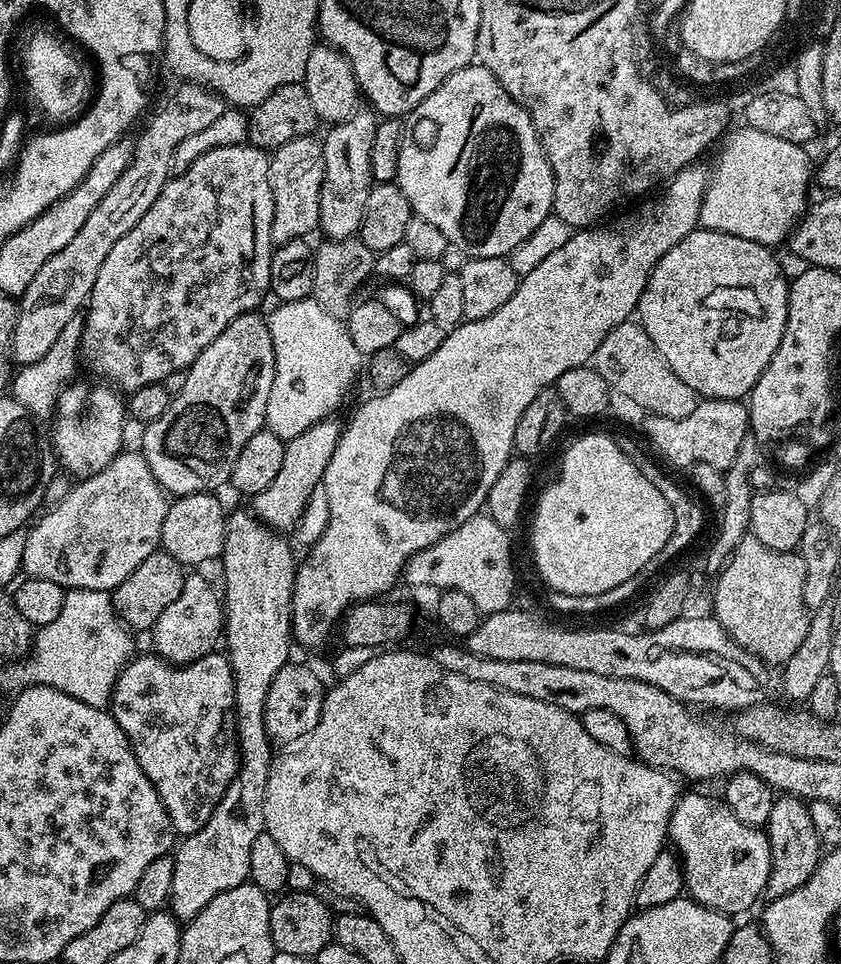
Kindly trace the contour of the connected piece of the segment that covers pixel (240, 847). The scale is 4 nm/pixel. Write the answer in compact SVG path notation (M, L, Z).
M251 511L236 512L227 517L228 525L226 526L226 538L224 539L224 550L222 553L222 565L224 564L224 588L222 587L222 603L224 605L224 631L222 633L223 643L228 643L226 647L226 655L232 673L234 674L234 698L236 699L236 751L238 753L238 763L236 773L230 782L230 786L226 790L226 794L222 794L222 798L218 802L218 806L214 806L214 810L210 814L210 818L201 826L194 834L183 837L175 845L172 861L174 862L174 886L170 886L170 898L167 907L170 909L177 921L187 922L194 919L201 910L206 906L206 902L210 902L210 898L218 898L218 894L222 894L222 890L234 890L234 886L245 883L250 874L250 846L254 843L254 838L258 838L258 834L264 832L264 799L266 798L266 782L270 778L270 766L274 755L274 745L272 739L266 734L266 726L264 725L264 715L266 714L266 694L270 690L270 682L274 682L274 674L278 674L278 670L282 670L282 666L289 663L290 656L288 651L294 648L292 639L292 591L294 590L294 582L296 581L296 570L298 567L297 557L292 557L292 548L287 544L285 537L277 532L275 528L269 528L263 524L261 520L257 520Z

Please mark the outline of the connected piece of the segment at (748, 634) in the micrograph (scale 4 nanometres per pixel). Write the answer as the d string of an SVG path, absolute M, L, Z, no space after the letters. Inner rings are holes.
M751 534L742 538L732 551L724 567L715 577L716 589L712 592L711 615L751 656L756 656L769 666L783 666L802 646L802 638L806 638L810 609L802 598L802 585L806 583L806 562L802 562L799 551L779 552L770 550L770 546L762 546L758 538Z

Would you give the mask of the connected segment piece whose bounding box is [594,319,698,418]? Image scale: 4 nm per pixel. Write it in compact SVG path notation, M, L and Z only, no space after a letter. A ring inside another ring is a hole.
M635 319L627 320L625 324L614 326L606 338L602 338L602 346L598 346L594 357L594 367L602 378L606 378L611 390L626 394L638 406L642 406L645 413L662 418L686 418L692 413L698 403L698 397L674 370L662 358L658 346L650 342L650 334Z

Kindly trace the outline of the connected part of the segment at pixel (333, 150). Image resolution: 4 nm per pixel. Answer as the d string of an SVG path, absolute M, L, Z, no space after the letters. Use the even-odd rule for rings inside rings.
M357 110L344 121L331 125L322 136L324 146L324 181L320 195L321 233L329 240L347 240L360 230L362 210L366 210L366 198L374 183L370 170L370 146L374 146L374 134L378 123L377 113Z

